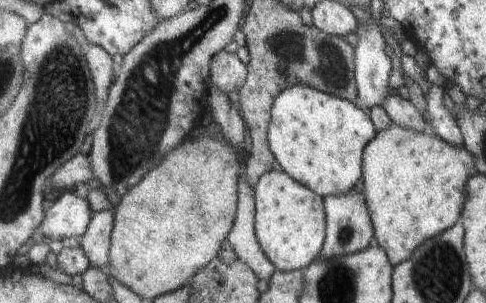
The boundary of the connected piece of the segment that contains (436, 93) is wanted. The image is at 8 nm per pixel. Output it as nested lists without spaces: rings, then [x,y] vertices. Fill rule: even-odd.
[[[431,83],[429,88],[424,91],[425,110],[427,110],[429,125],[433,126],[436,135],[443,142],[447,142],[451,146],[457,146],[457,148],[463,148],[463,137],[456,118],[443,105],[443,94],[445,93],[443,88]]]

